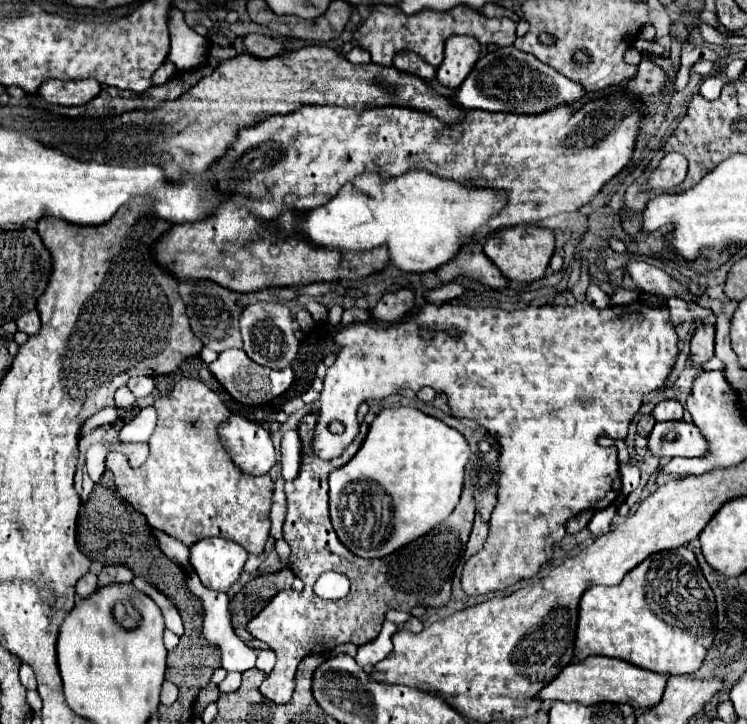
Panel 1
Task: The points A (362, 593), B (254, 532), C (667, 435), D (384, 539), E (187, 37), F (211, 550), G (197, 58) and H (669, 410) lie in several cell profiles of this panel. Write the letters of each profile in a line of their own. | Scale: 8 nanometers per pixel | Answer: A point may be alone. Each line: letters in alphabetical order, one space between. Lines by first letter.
A
B
C
D
E G
F
H

